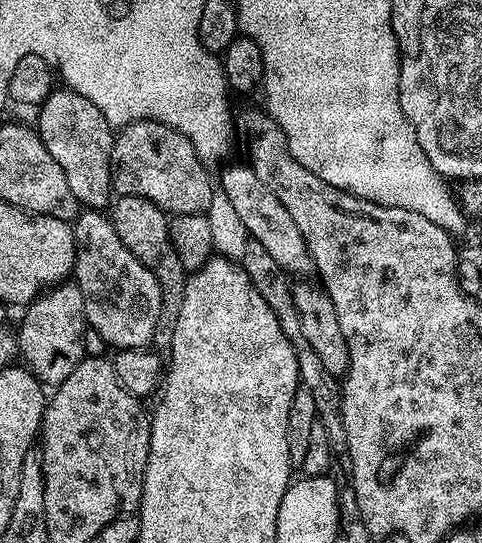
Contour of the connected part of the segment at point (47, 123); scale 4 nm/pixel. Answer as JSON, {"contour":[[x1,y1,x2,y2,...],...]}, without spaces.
{"contour":[[64,87,52,90,51,95,38,108,36,131,53,159,61,165,68,178,69,189,80,206,102,210,112,200,111,157,115,146,115,131,101,109,76,91]]}

